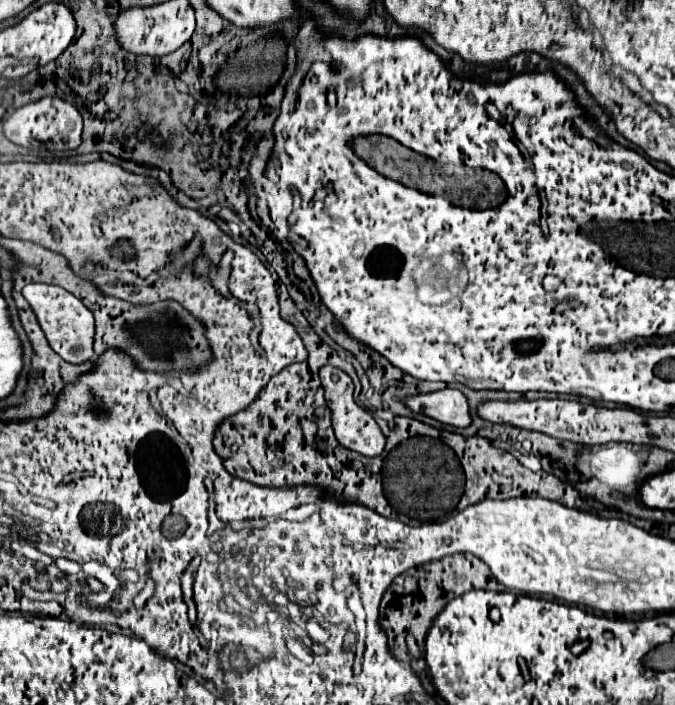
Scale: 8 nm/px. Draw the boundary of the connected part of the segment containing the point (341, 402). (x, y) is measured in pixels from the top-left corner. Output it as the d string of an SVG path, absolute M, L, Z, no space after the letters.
M324 366L320 370L320 380L322 380L326 404L328 404L330 412L332 412L332 426L334 426L338 442L344 448L348 448L348 450L360 452L362 456L376 456L376 454L380 454L384 450L386 438L384 438L380 426L376 424L376 420L362 406L358 406L354 402L354 384L352 384L352 378L346 372L342 372L340 368Z

